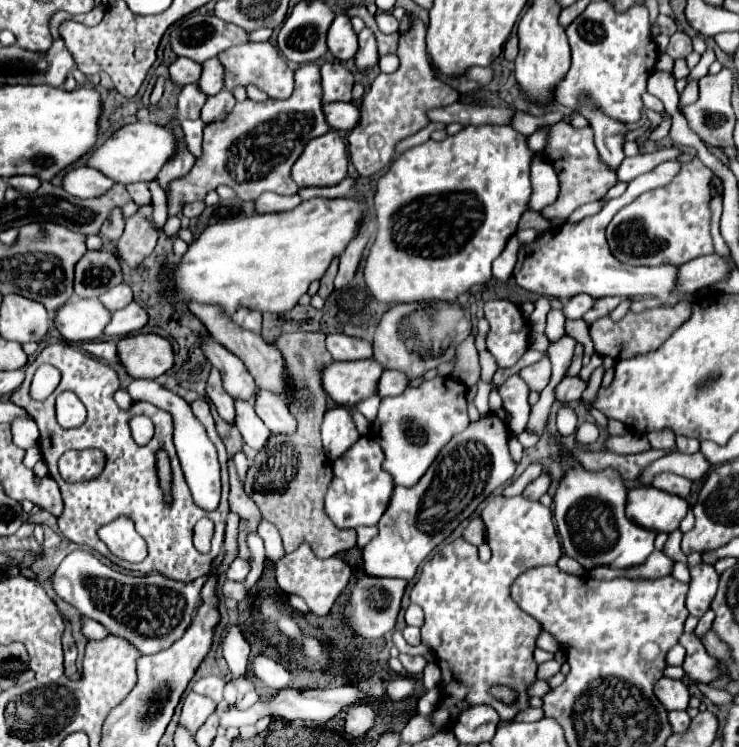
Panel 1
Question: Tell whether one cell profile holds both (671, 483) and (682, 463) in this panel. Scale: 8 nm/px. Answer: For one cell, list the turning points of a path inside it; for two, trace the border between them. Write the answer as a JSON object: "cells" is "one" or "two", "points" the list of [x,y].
{"cells":"two","points":[[651,485],[653,479],[657,475],[665,473],[677,474],[683,476],[684,478],[692,479],[695,483]]}

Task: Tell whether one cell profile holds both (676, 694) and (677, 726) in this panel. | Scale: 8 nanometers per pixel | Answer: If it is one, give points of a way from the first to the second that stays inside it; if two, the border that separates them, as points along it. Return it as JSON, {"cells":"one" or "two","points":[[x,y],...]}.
{"cells":"two","points":[[667,711],[686,711]]}

